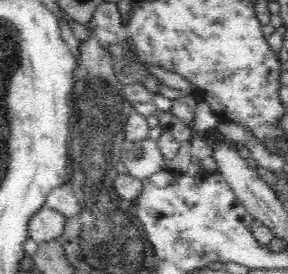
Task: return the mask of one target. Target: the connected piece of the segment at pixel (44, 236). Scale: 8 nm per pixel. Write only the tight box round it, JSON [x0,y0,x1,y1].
[29,206,67,244]

